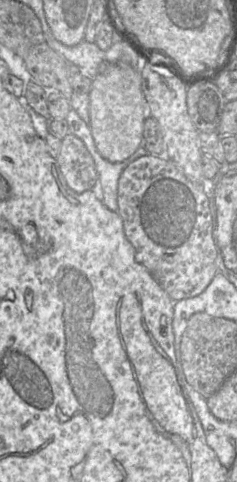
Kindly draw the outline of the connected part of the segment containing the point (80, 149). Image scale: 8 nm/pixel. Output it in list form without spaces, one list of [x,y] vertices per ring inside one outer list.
[[[72,134],[61,140],[56,166],[63,184],[72,192],[89,192],[97,184],[94,160],[82,140]]]

